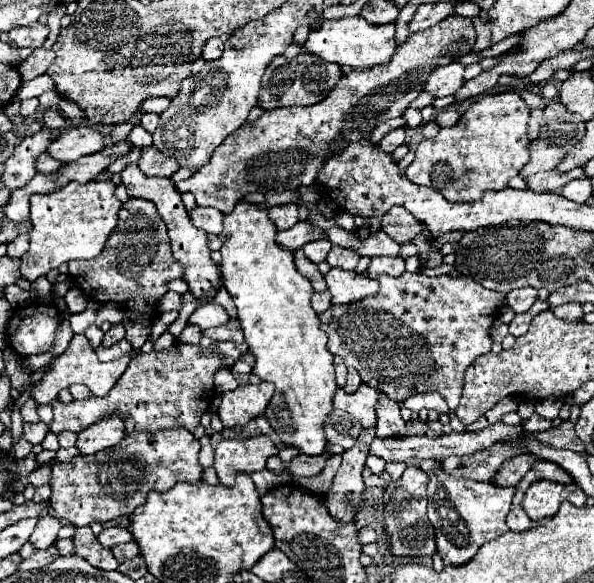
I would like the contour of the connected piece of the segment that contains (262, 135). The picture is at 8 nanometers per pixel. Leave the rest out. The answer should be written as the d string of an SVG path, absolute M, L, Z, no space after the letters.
M451 16L425 32L411 34L397 48L389 64L345 74L323 102L263 112L255 124L243 124L231 132L211 160L189 180L175 184L177 192L191 192L197 206L213 206L229 214L245 194L269 194L313 186L319 168L333 152L339 152L349 142L361 140L363 134L381 122L403 116L409 104L423 92L429 72L469 54L477 38L475 34L471 18Z

